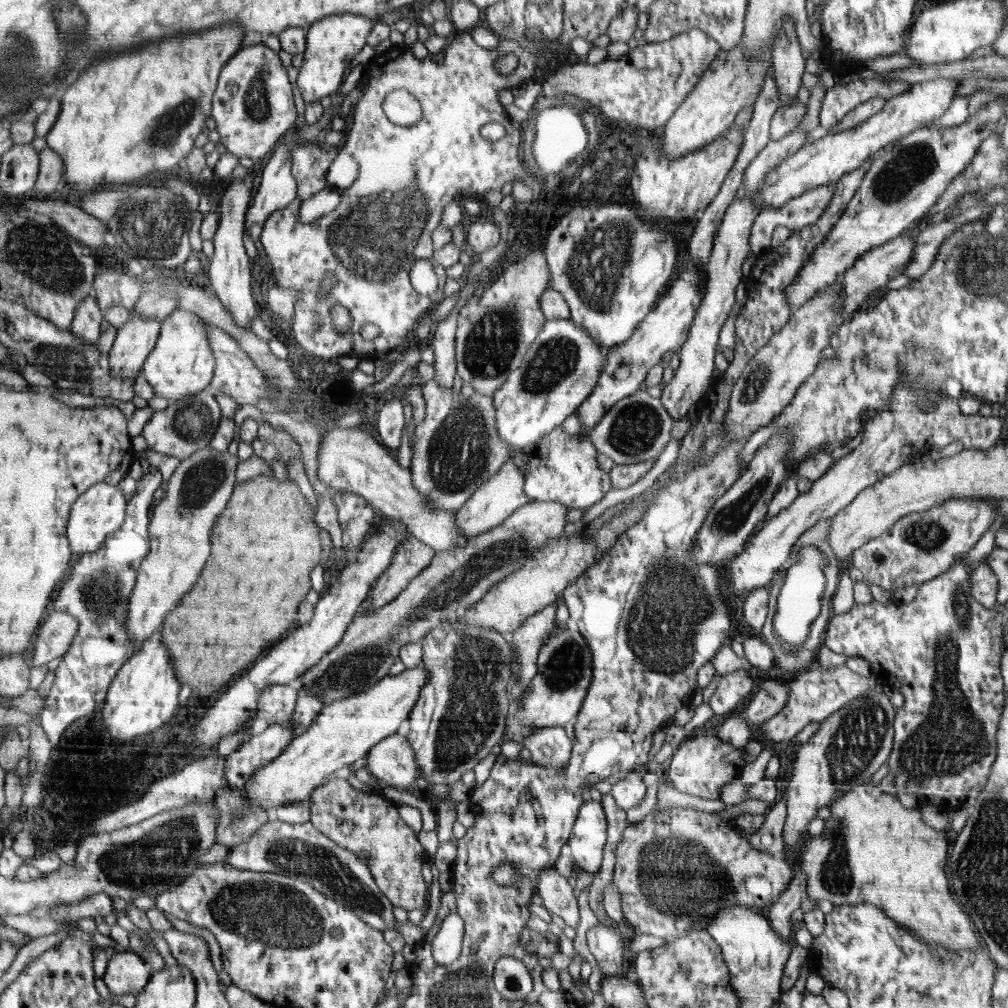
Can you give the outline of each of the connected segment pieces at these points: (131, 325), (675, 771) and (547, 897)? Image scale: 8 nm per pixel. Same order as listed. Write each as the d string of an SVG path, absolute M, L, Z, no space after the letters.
M132 311L129 321L117 329L108 354L111 374L116 378L135 378L155 348L162 327L158 318L143 318Z
M703 731L689 734L676 749L674 756L666 764L666 776L672 780L676 789L693 797L718 799L724 786L740 776L745 766L742 749L722 740L718 733Z
M554 866L541 870L536 894L542 898L544 908L561 924L576 928L580 922L578 899L568 879L564 878Z

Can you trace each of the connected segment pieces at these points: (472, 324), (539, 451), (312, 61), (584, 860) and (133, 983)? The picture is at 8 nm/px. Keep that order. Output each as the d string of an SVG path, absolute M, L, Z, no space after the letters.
M536 250L528 254L522 262L516 262L496 274L492 285L486 288L479 301L475 305L469 305L469 314L466 312L466 318L460 319L455 332L456 374L462 378L463 382L470 384L475 392L493 395L506 382L508 374L522 365L528 348L535 342L539 330L546 322L539 300L543 292L548 290L550 279L551 271L547 267L545 252Z
M556 427L550 434L528 448L532 460L525 470L524 492L532 501L558 501L568 508L588 508L600 502L610 488L609 472L600 468L598 450L590 437L570 435L562 427Z
M350 13L328 15L307 28L304 64L299 68L297 80L304 104L320 102L321 98L330 96L334 94L334 90L338 90L348 62L367 45L367 36L371 30L370 19Z
M591 798L585 800L580 807L579 817L576 820L574 830L567 845L571 848L570 852L578 869L590 872L595 875L603 862L603 846L607 842L607 816L604 812L602 803Z
M132 950L114 952L107 962L103 980L114 996L137 994L150 982L152 970L140 954Z

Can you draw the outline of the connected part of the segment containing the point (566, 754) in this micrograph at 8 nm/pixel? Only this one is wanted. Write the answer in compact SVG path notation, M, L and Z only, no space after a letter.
M564 727L534 729L523 744L531 752L532 763L555 771L565 769L572 754L572 741Z

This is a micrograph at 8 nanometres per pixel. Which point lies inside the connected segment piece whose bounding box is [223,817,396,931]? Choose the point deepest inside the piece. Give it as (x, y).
(298, 850)

